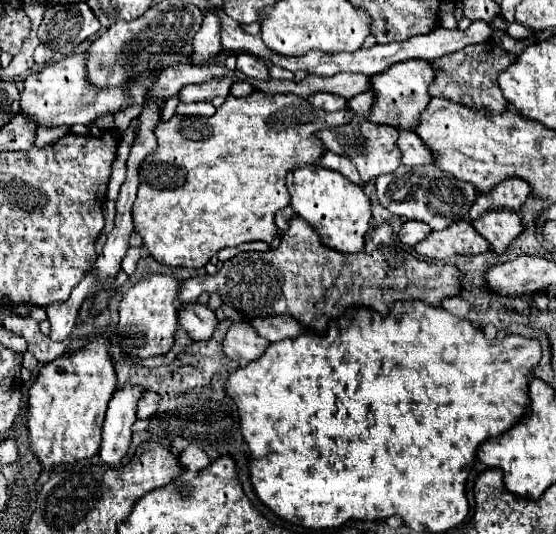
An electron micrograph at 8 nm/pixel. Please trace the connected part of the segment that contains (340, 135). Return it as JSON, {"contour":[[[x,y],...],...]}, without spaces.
{"contour":[[[362,92],[362,94],[354,96],[352,100],[348,100],[348,110],[354,114],[354,118],[350,120],[350,124],[316,132],[316,138],[322,140],[322,144],[324,144],[326,150],[350,158],[350,162],[360,172],[362,182],[370,182],[370,180],[386,174],[386,172],[394,172],[400,166],[400,162],[398,162],[400,154],[398,154],[398,146],[396,146],[398,132],[392,126],[372,124],[368,120],[370,110],[372,110],[372,102],[374,102],[372,92]]]}

